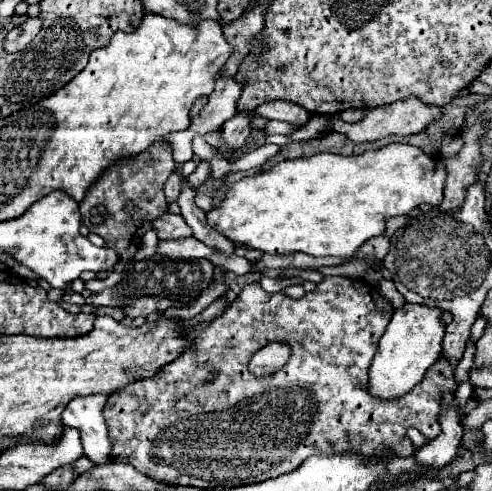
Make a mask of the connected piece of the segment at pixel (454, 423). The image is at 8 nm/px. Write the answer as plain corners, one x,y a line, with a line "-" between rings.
447,394
443,398
443,412
441,412
441,428
443,428
443,432
435,440
429,440
423,448
417,450
415,462
419,466
439,470
439,468
451,464
457,458
459,440
461,440
461,434
463,434
459,418
461,416
459,416
457,406
455,406
455,396

